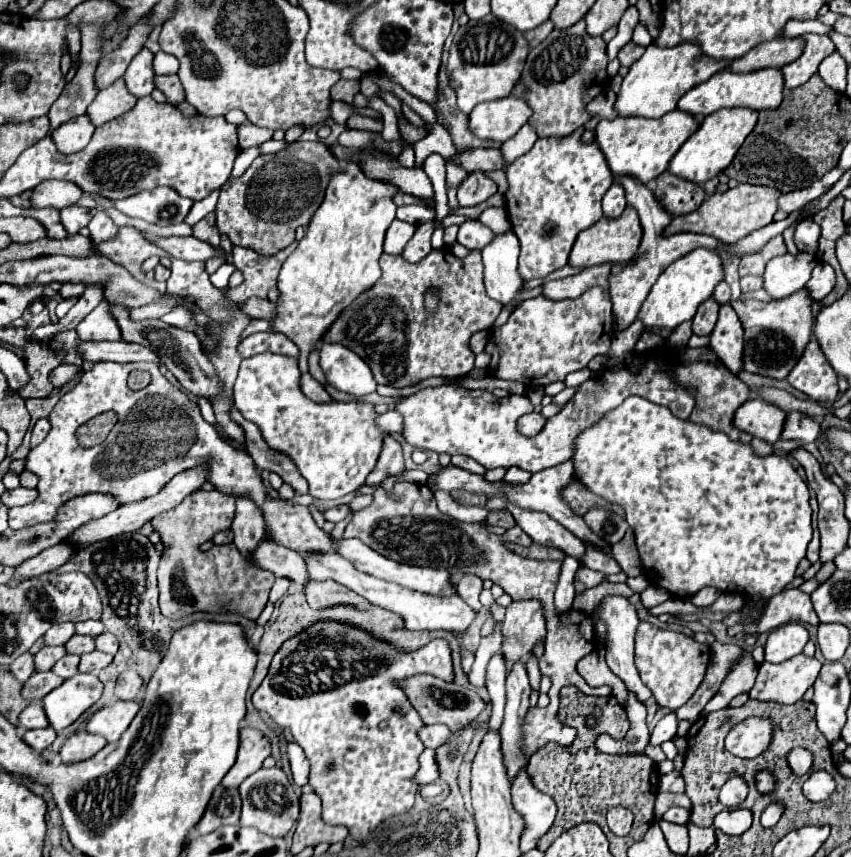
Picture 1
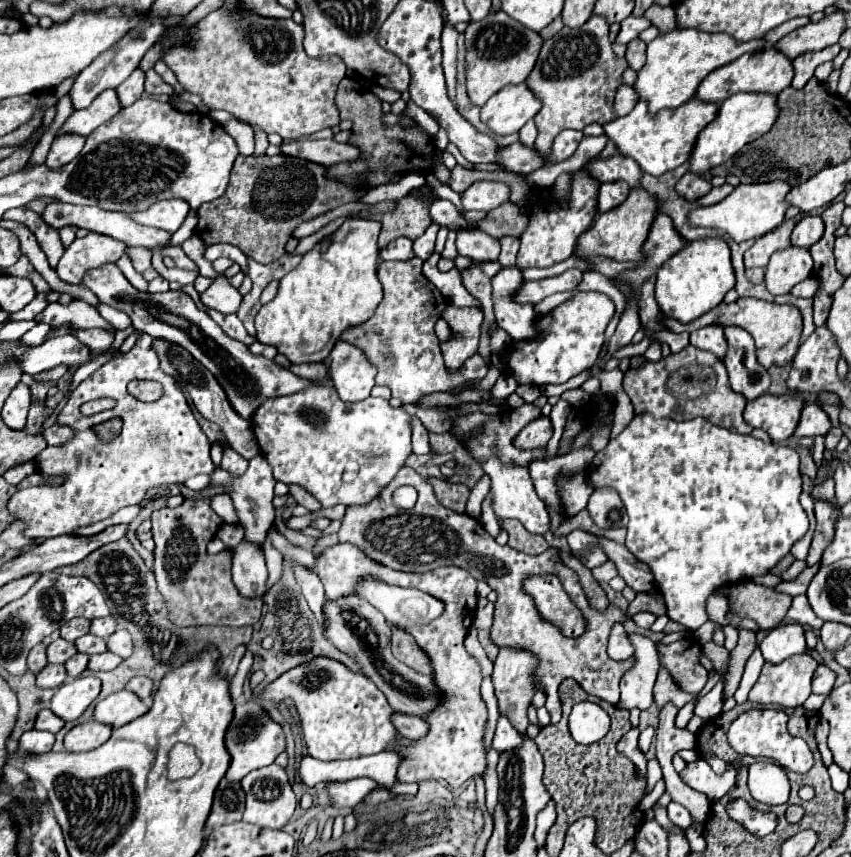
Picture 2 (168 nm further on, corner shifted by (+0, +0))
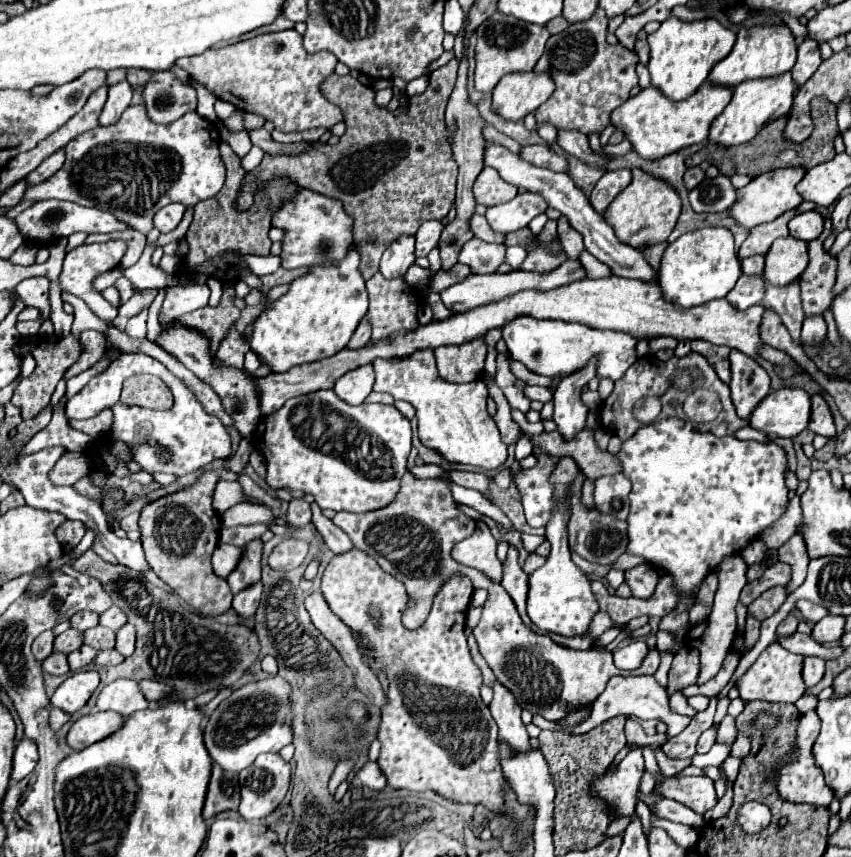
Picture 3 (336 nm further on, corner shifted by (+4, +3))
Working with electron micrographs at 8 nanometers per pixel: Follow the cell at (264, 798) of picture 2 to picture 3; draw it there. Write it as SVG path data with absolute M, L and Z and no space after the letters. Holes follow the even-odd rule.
M260 754L252 766L240 772L244 820L268 818L284 800L290 786L290 764L280 754Z

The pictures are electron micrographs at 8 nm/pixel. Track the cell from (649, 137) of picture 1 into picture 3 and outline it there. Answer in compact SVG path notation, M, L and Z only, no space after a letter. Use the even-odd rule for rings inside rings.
M704 82L704 86L700 86L700 90L696 90L696 94L692 94L686 100L680 102L672 102L668 98L664 98L654 86L648 86L644 90L640 90L638 96L628 98L628 102L624 102L620 108L616 108L610 114L612 126L620 128L626 136L626 140L630 140L634 152L644 158L644 160L658 160L666 154L674 154L686 146L692 144L700 144L708 138L708 128L712 124L712 120L726 108L726 104L732 98L732 88L726 86L716 86L710 82Z

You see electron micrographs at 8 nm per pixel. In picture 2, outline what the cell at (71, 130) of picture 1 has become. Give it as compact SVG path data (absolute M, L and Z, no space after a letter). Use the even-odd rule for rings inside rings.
M60 135L60 139L54 139L50 153L46 157L46 165L50 169L60 169L66 163L70 163L84 147L84 137L80 135Z

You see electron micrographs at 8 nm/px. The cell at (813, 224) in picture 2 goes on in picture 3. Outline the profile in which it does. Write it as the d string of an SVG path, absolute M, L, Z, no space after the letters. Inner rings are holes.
M810 210L810 212L804 212L804 214L796 214L790 220L788 228L790 228L792 238L810 242L810 240L820 236L822 226L824 226L824 216L820 212L816 212L816 210Z

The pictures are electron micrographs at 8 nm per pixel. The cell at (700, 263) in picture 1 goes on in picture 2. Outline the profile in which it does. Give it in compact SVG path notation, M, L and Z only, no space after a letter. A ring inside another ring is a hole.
M722 237L696 239L674 253L660 269L656 281L656 301L664 315L690 323L722 303L724 295L734 289L736 277L730 261L730 247Z

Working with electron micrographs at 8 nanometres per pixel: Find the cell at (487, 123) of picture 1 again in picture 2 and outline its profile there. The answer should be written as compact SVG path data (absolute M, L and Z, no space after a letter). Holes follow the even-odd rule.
M526 83L506 85L482 107L482 121L494 133L510 135L520 131L522 125L540 111L540 107L540 99L536 99Z

